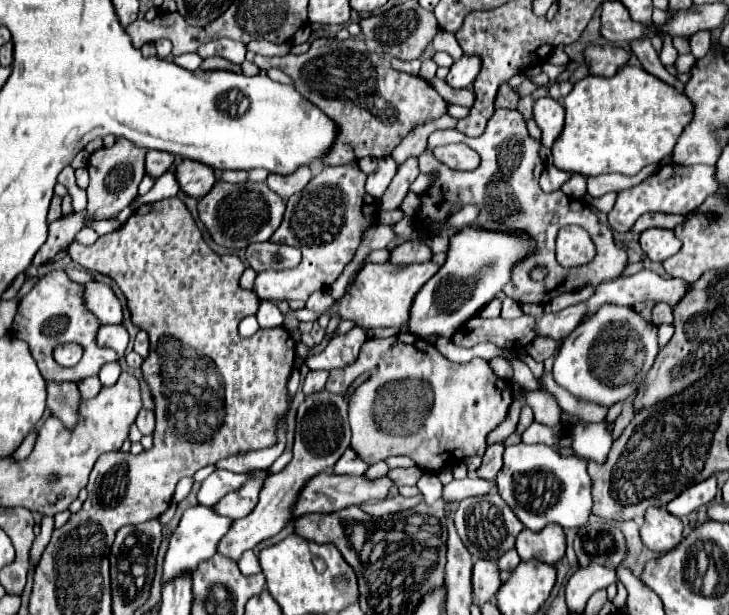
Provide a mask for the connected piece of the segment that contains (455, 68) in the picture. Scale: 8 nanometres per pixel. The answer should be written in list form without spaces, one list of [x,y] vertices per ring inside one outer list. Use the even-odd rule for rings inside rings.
[[[463,56],[461,60],[453,62],[453,66],[451,66],[445,82],[451,88],[467,88],[477,78],[479,68],[481,68],[481,60],[477,56]]]

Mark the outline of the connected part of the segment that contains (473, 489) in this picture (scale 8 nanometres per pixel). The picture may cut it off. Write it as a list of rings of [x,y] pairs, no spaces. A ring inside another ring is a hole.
[[[481,478],[453,480],[447,486],[443,486],[441,500],[443,502],[461,502],[463,498],[469,498],[469,496],[487,494],[491,488],[495,488],[495,484],[493,482],[487,482],[487,480],[481,480]]]

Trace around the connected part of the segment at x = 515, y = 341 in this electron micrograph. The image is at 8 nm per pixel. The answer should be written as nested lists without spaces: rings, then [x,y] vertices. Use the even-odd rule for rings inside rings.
[[[521,316],[515,320],[505,318],[471,318],[451,338],[457,346],[473,348],[481,342],[493,342],[499,348],[523,350],[535,338],[533,316]]]

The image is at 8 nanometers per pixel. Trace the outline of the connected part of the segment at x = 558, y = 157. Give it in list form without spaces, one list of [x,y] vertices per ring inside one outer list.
[[[623,66],[613,78],[585,76],[563,100],[565,128],[551,154],[559,170],[599,176],[619,172],[633,176],[649,164],[661,164],[673,154],[675,142],[691,122],[693,104],[667,82],[639,66]]]

